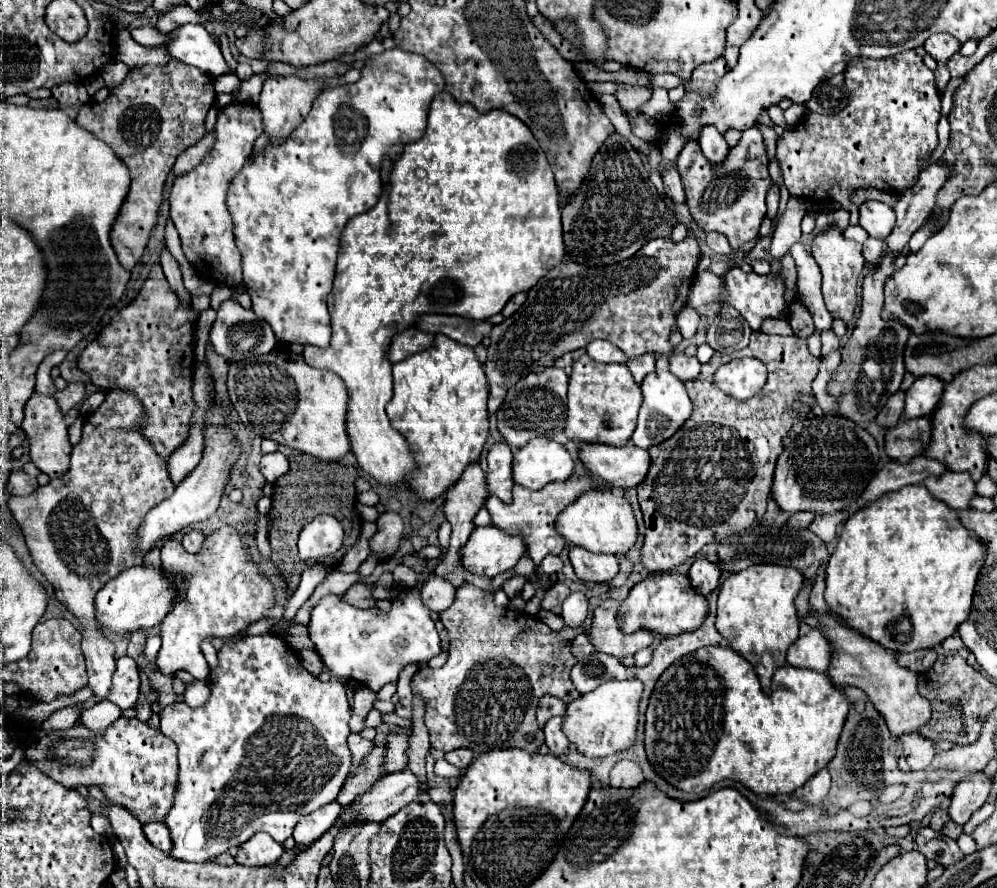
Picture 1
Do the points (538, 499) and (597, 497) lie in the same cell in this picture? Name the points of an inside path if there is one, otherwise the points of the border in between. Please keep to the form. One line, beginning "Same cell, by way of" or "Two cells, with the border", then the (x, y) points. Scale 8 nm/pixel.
Two cells, with the border (566, 542), (563, 536), (557, 532), (555, 526), (557, 516), (583, 492), (598, 487), (599, 483)

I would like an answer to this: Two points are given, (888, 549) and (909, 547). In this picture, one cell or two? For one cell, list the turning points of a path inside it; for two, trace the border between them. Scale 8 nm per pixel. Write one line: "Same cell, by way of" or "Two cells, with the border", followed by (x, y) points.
Same cell, by way of (899, 548)

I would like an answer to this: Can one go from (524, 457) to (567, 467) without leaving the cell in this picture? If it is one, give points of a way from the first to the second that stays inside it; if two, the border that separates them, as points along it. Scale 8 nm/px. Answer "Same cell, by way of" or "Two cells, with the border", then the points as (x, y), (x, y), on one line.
Same cell, by way of (537, 467)

